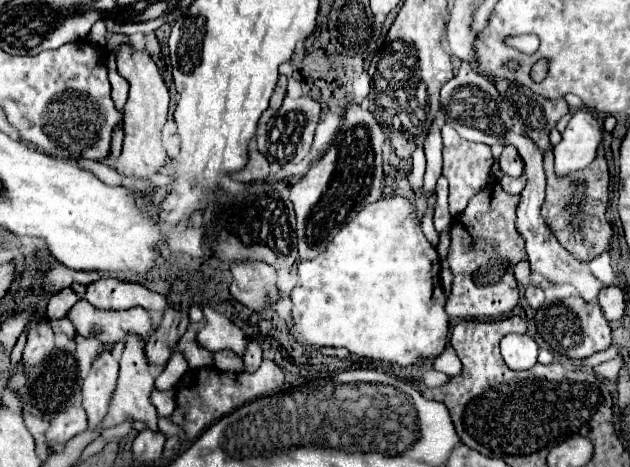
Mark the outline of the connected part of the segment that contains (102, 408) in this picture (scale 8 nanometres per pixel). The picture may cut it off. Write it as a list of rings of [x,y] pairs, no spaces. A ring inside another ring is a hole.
[[[102,352],[94,360],[90,374],[82,386],[84,410],[88,414],[90,430],[100,428],[100,424],[108,412],[108,404],[114,394],[116,380],[118,380],[118,362],[114,360],[114,356],[110,352]]]

